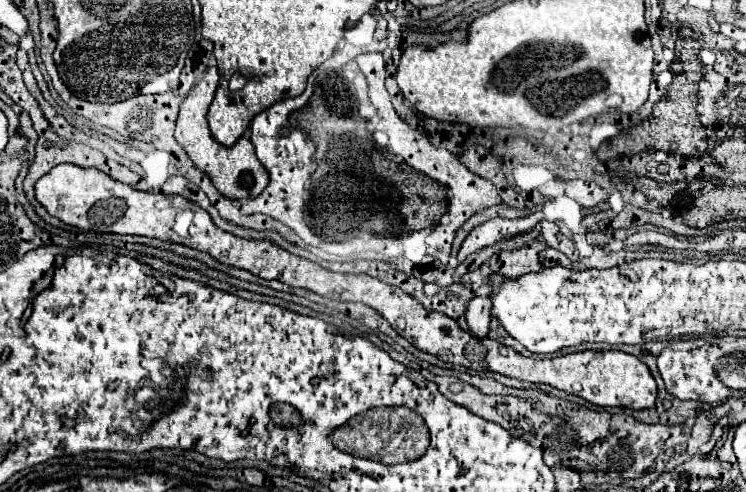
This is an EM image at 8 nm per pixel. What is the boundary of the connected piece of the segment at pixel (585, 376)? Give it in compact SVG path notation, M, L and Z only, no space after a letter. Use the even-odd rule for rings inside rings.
M608 349L608 351L578 351L572 355L556 357L556 359L528 359L520 353L516 353L514 369L504 369L500 373L512 375L522 381L532 381L532 383L546 383L556 389L562 389L566 393L578 395L594 405L602 407L630 407L630 409L648 409L654 407L658 389L656 381L648 369L638 357ZM512 371L512 373L508 373Z

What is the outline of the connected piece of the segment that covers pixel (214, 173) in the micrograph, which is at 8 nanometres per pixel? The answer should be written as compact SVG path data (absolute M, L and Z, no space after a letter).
M208 67L206 75L192 87L192 91L186 95L186 99L180 105L180 115L176 121L176 131L174 137L176 141L186 149L188 157L194 161L194 165L202 171L206 171L214 183L214 187L228 199L236 199L236 201L248 201L258 197L266 185L268 185L268 171L264 171L262 163L258 163L252 141L248 137L240 137L234 147L224 147L220 145L208 127L208 107L214 99L214 91L218 87L218 69L216 67Z

